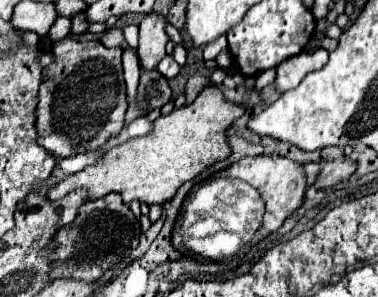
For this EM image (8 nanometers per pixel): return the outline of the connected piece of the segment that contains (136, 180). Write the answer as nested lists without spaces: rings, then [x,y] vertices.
[[[208,86],[192,104],[172,110],[168,116],[160,116],[152,134],[142,138],[130,138],[114,146],[98,164],[64,178],[56,188],[48,192],[48,198],[64,198],[74,188],[84,186],[90,200],[102,198],[110,192],[118,192],[122,194],[122,200],[126,200],[126,204],[130,204],[132,200],[140,200],[146,204],[164,204],[176,196],[178,188],[184,182],[196,178],[208,166],[226,160],[232,154],[226,130],[242,114],[242,104],[228,102],[220,88]]]

